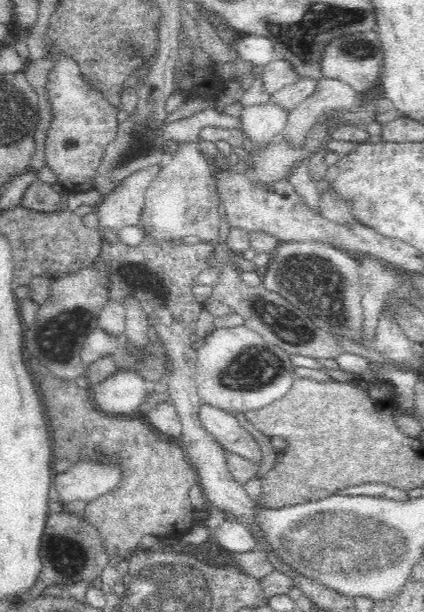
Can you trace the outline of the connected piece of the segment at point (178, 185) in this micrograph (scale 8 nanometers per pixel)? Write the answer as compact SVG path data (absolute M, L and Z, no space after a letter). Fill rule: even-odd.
M201 140L177 142L177 150L169 154L167 164L161 166L157 178L147 188L139 228L151 232L155 240L183 240L187 236L199 236L201 242L213 242L213 246L219 244L217 238L225 218L217 198L215 166L201 152L199 142Z

